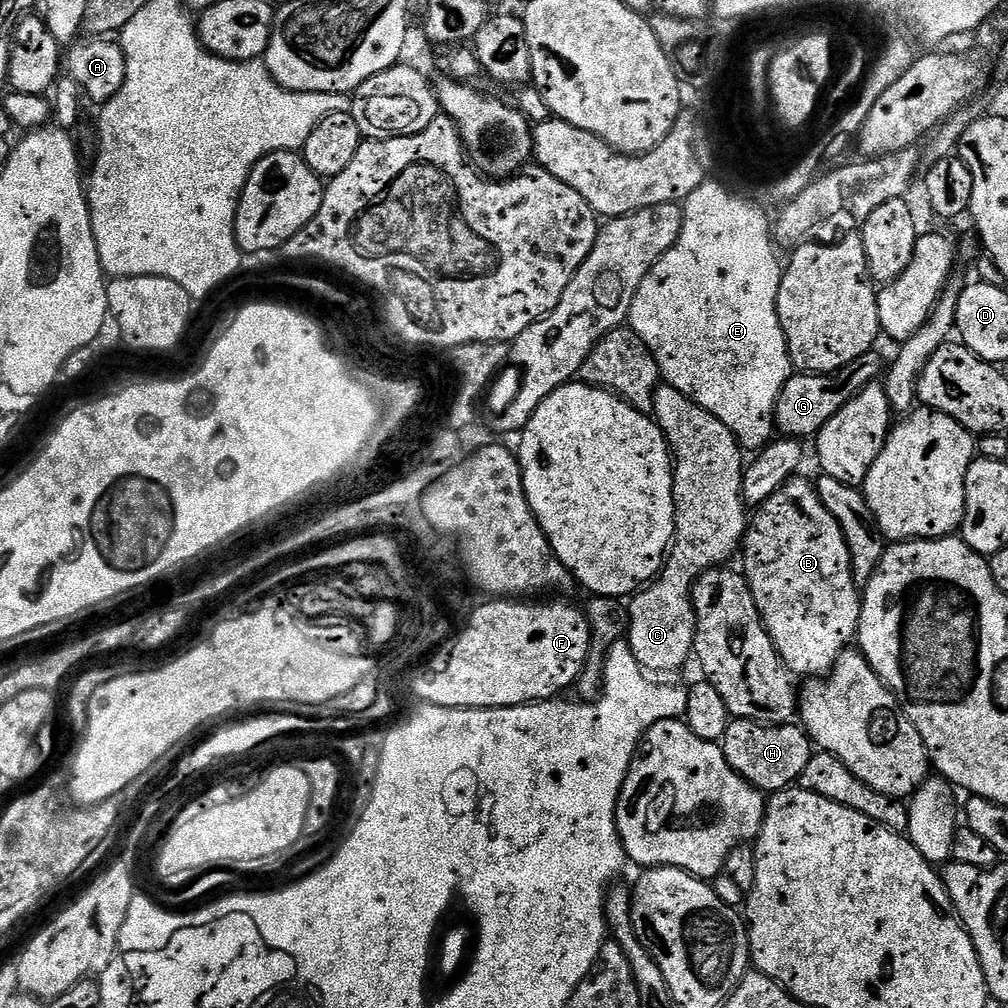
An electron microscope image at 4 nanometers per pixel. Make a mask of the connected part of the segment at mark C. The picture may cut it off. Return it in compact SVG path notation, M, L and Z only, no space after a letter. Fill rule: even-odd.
M661 383L652 393L651 415L656 425L662 430L664 437L668 439L668 447L674 457L672 493L676 507L676 533L659 576L635 593L627 605L626 639L634 658L638 658L641 666L649 673L660 674L656 672L678 671L693 655L696 642L696 611L692 605L694 582L708 568L727 565L728 559L735 552L737 555L744 539L744 532L748 528L750 516L746 511L742 494L746 456L736 440L736 435L722 422L718 422L714 414L702 410L702 406L686 398L686 394L674 390L674 386L666 383Z

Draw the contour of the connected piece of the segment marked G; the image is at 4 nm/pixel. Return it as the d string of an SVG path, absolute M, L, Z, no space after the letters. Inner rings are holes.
M870 351L831 374L789 376L786 386L782 386L776 398L774 424L779 435L784 438L815 437L822 430L822 426L826 426L826 422L830 422L830 418L834 418L834 414L838 414L842 406L846 406L846 402L853 400L867 384L873 383L881 375L880 360L876 355L875 351Z

